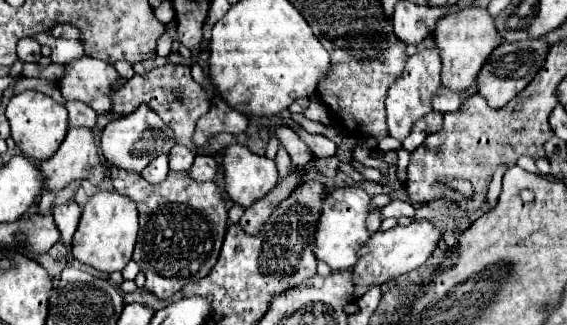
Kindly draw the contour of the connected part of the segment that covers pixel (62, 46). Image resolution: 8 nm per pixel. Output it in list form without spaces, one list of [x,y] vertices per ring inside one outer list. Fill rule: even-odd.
[[[46,32],[36,34],[34,40],[52,48],[50,60],[54,64],[68,64],[68,62],[84,56],[84,48],[82,48],[82,44],[78,40],[52,40],[52,38],[48,38]]]

